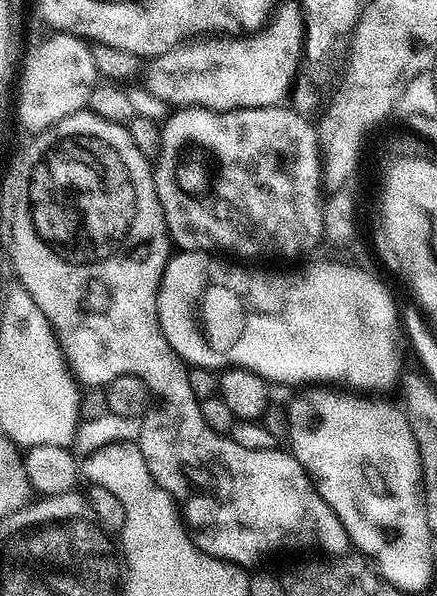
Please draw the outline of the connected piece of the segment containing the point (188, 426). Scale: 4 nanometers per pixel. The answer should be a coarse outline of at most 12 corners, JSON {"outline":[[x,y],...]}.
{"outline":[[89,110],[26,149],[16,278],[83,387],[247,568],[352,543],[285,449],[212,432],[158,327],[152,162]]}

